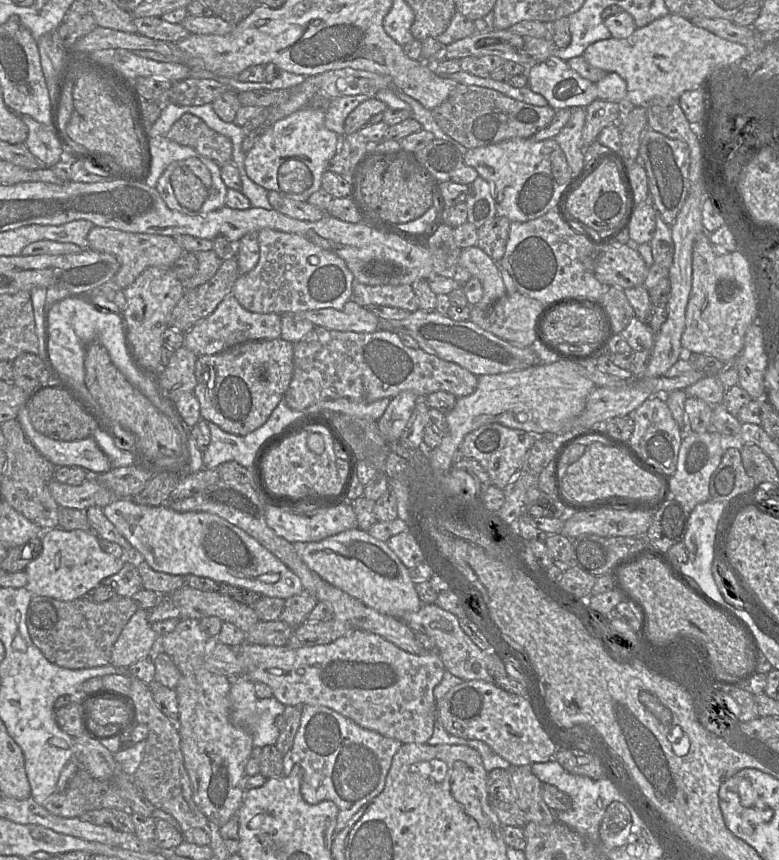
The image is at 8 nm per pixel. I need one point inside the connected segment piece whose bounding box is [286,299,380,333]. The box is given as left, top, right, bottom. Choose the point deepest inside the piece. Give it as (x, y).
(352, 317)

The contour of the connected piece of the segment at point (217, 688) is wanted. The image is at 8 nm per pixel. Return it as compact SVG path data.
M183 618L172 632L159 637L159 646L171 657L181 675L175 688L178 699L177 727L193 800L208 819L221 827L230 818L237 816L242 804L246 792L245 768L253 742L250 733L235 726L230 720L229 691L233 678L213 673L205 665L209 641L198 619Z

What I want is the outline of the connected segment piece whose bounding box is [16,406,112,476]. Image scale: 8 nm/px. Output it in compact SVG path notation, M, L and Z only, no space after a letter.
M26 406L19 411L16 419L34 447L56 467L79 466L91 476L106 473L112 469L109 458L99 448L93 437L77 441L48 438L34 429Z

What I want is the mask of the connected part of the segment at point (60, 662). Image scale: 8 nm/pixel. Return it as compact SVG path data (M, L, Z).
M33 595L26 625L33 643L51 663L67 669L92 668L110 664L115 642L138 609L131 597L119 595L102 603L84 598L60 601Z

